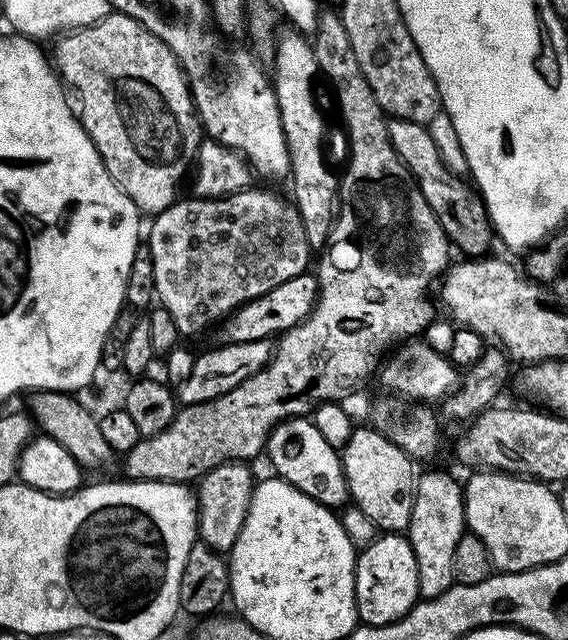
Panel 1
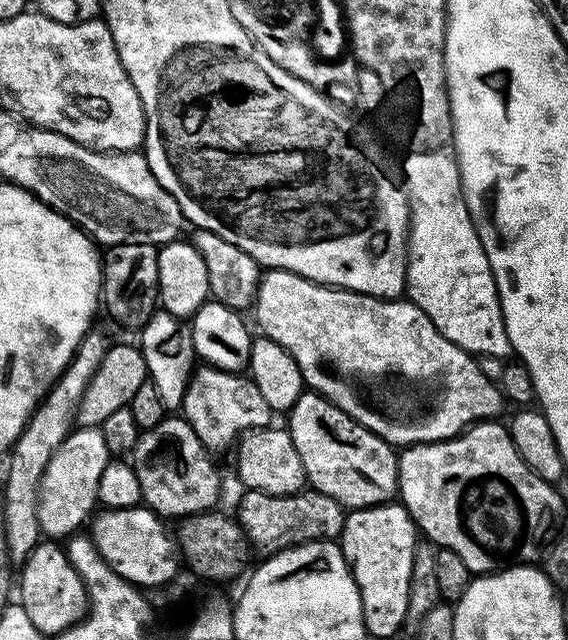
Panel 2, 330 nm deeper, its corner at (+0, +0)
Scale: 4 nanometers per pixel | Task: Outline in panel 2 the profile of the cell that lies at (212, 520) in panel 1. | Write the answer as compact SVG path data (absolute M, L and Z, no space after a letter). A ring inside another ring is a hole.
M211 366L200 367L193 371L188 381L182 416L206 449L213 453L220 452L227 444L235 445L249 430L261 429L271 421L268 419L273 419L273 410L262 398L258 386L247 375Z

